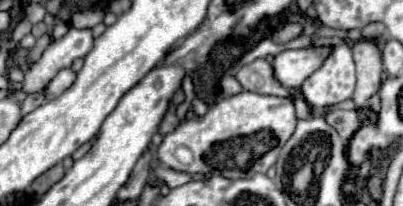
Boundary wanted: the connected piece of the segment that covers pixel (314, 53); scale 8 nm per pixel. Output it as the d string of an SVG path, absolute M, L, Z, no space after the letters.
M313 47L281 51L273 59L273 75L283 87L297 89L323 63L327 55L329 49L313 49Z

